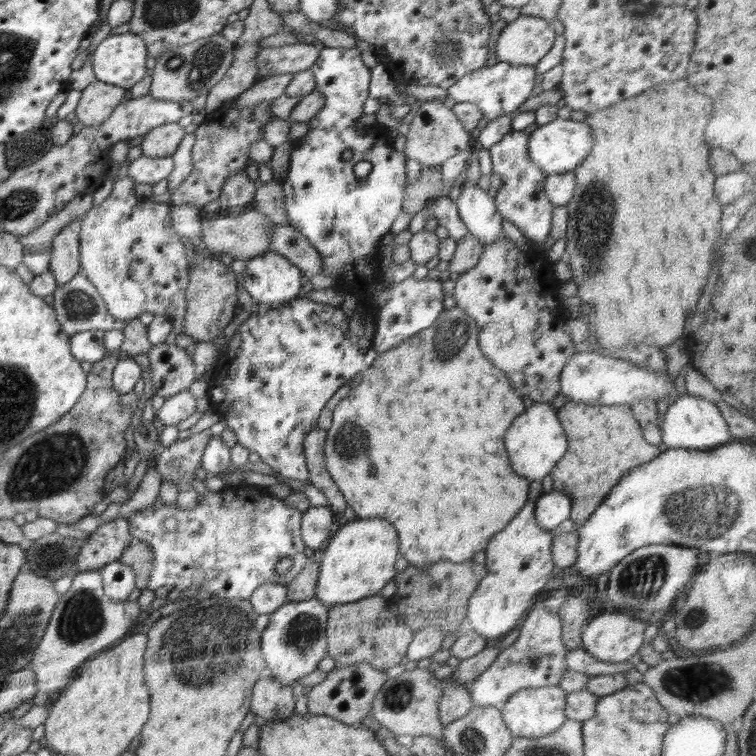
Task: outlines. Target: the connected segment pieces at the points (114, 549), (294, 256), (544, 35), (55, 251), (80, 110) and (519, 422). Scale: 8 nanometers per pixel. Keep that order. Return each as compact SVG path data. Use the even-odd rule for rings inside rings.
M117 518L100 525L83 542L75 561L75 572L99 570L109 562L119 560L133 541L129 521Z
M275 225L271 228L269 250L287 258L301 270L303 276L321 274L319 252L304 238L298 229L290 225Z
M520 15L500 33L496 43L497 59L516 66L535 66L552 48L556 36L547 19Z
M82 219L69 222L51 242L49 270L52 271L58 287L70 282L81 270L79 265L79 232Z
M101 81L89 84L75 108L79 126L100 126L112 111L122 103L126 89Z
M534 402L530 408L526 409L524 413L516 417L516 420L512 422L512 426L508 428L506 432L506 450L508 450L508 456L510 456L510 462L512 462L512 472L520 474L528 478L530 481L540 480L551 474L551 470L556 466L556 463L565 455L567 451L567 436L563 426L558 419L559 410L556 410L552 406L552 402Z

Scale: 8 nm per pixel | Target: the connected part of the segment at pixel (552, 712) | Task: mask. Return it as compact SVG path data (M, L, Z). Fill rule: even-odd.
M559 685L519 690L504 703L501 715L514 737L543 737L558 730L566 722L566 697L566 691Z

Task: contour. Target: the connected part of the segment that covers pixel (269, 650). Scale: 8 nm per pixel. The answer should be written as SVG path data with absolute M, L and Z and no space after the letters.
M316 598L286 602L269 616L269 623L261 632L261 654L264 657L267 674L283 685L291 685L302 676L316 670L318 663L327 655L327 616L329 608Z

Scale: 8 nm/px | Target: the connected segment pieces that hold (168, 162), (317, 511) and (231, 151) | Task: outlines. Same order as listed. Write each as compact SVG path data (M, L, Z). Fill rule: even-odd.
M136 155L128 164L127 175L138 184L154 184L166 179L174 167L174 159L171 156L150 158L144 155Z
M322 500L302 513L301 537L305 546L317 550L331 538L333 515L334 512Z
M272 100L267 102L257 102L254 106L247 106L244 110L226 110L224 114L224 126L222 126L222 118L216 122L208 124L208 142L206 142L206 124L203 122L198 125L198 129L193 132L195 143L191 150L191 159L193 160L193 169L182 184L173 190L170 195L168 204L182 206L188 204L196 208L203 208L209 202L219 199L221 188L224 181L231 174L244 171L246 161L249 158L249 148L256 141L263 140L263 126L276 116L269 111L269 105Z

